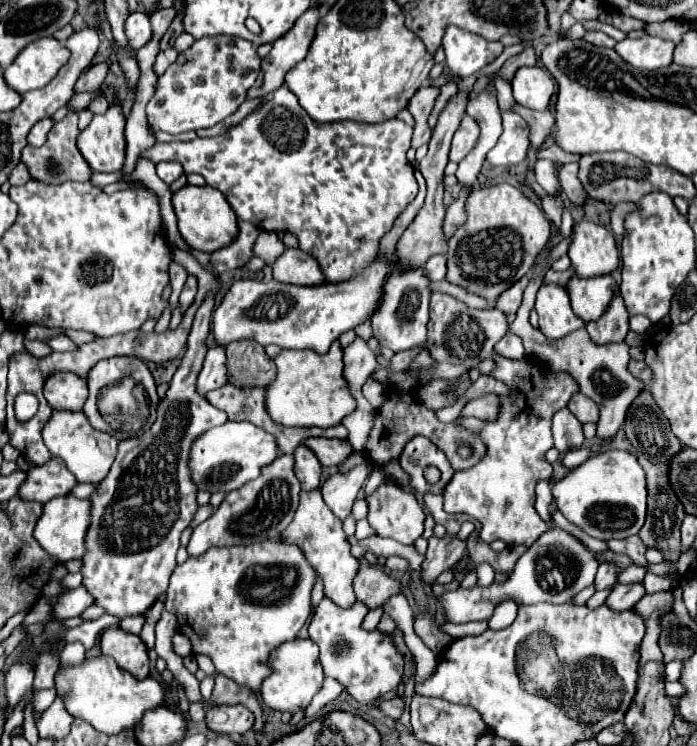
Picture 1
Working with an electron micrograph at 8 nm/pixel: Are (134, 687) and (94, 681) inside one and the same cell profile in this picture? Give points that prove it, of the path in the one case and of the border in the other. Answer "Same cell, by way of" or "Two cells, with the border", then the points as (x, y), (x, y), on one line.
Same cell, by way of (114, 688)

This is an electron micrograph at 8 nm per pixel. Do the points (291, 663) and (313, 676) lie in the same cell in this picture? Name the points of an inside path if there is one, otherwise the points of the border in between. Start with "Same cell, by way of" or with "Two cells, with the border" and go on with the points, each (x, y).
Same cell, by way of (306, 663)

